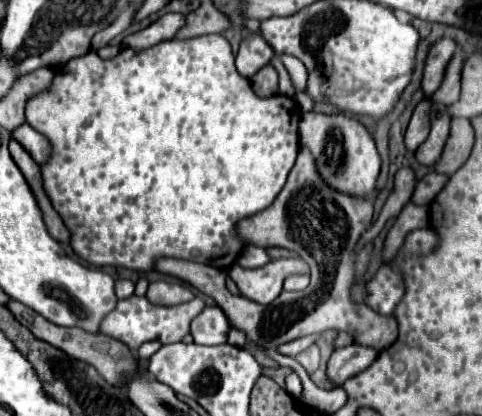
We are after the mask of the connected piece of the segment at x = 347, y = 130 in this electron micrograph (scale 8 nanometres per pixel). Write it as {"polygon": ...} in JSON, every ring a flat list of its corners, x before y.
{"polygon":[[312,113,308,115,308,123,298,125,298,133,302,145,312,151,318,171,320,175,324,175,324,181,328,185,356,197,368,197,376,189,376,179,380,173,380,155,376,151,376,145,372,145,372,135,360,121,348,115]]}

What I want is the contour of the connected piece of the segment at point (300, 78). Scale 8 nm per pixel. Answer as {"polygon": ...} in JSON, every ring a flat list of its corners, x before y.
{"polygon":[[282,55,282,63,286,65,290,77,292,77,292,85,294,85,294,91,302,93,306,91,306,81,308,81,308,73,306,73,306,67,300,59,296,57,290,57,290,55]]}

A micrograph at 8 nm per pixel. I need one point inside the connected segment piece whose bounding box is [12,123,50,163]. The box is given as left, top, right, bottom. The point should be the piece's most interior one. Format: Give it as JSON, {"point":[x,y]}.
{"point":[32,141]}

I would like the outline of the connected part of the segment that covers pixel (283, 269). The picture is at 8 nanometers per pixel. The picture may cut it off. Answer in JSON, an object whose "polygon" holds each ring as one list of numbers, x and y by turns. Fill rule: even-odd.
{"polygon":[[278,259,258,269,244,269,236,263,228,269,228,275,238,285,242,297,268,305,280,295,284,279,298,271,300,271,298,259]]}

